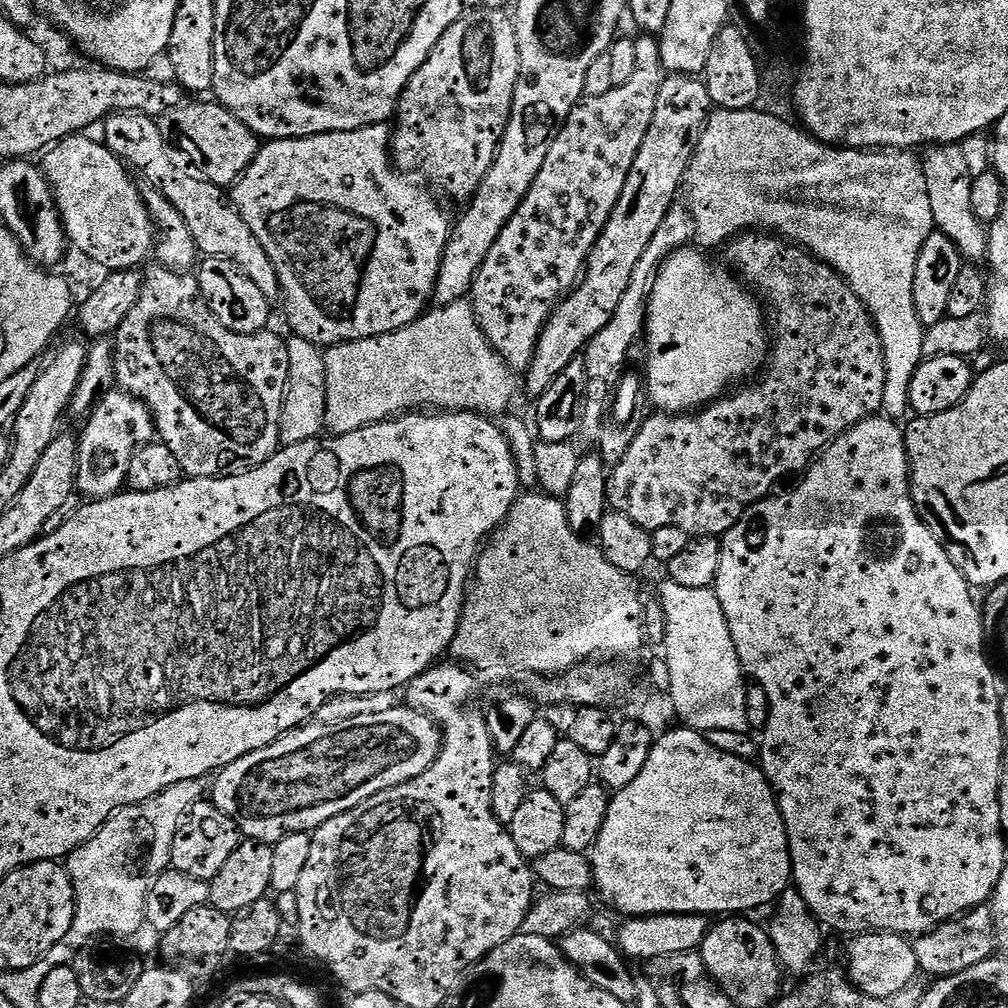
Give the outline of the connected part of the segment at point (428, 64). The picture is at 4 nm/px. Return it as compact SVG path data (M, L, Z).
M478 8L464 13L463 18L442 34L438 46L434 46L424 65L404 87L390 132L390 154L397 169L417 168L433 189L441 188L446 195L463 202L471 201L482 178L492 171L496 151L504 139L512 113L514 90L520 77L520 59L516 21L506 13L504 8Z

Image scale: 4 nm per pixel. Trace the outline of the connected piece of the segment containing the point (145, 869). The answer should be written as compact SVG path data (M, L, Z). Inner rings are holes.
M164 798L144 800L121 808L87 842L72 851L66 867L76 895L74 922L66 938L30 969L33 977L42 978L58 966L71 965L76 953L97 938L132 936L140 927L145 927L147 895L155 880L170 868L174 834L185 816L185 809L183 812L180 808L171 808Z

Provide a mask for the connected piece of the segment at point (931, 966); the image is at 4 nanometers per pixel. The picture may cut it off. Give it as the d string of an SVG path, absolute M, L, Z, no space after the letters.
M980 904L963 916L947 920L934 930L925 932L923 936L915 937L912 949L914 958L918 958L920 972L929 972L932 978L953 976L962 970L970 970L970 966L978 966L978 962L990 960L997 947L994 929L992 927L992 909L988 904Z

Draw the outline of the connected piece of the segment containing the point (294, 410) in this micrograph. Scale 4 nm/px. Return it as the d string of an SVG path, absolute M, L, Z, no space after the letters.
M289 335L287 341L290 370L288 388L284 391L284 409L280 419L280 442L284 446L317 439L325 431L324 419L326 418L324 352L317 345L306 342L306 338L301 336Z

